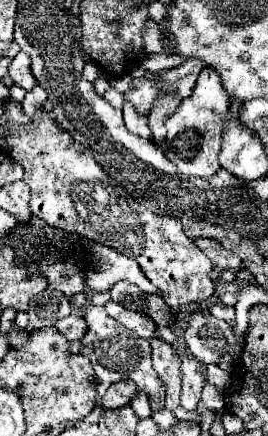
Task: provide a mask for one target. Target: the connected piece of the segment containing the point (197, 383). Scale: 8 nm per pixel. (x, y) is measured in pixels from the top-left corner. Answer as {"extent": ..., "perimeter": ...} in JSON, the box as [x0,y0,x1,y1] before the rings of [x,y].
{"extent":[180,355,206,411],"perimeter":[[[184,355],[180,365],[180,375],[182,375],[182,407],[186,407],[188,411],[196,411],[196,403],[200,401],[200,391],[206,383],[204,365]]]}

